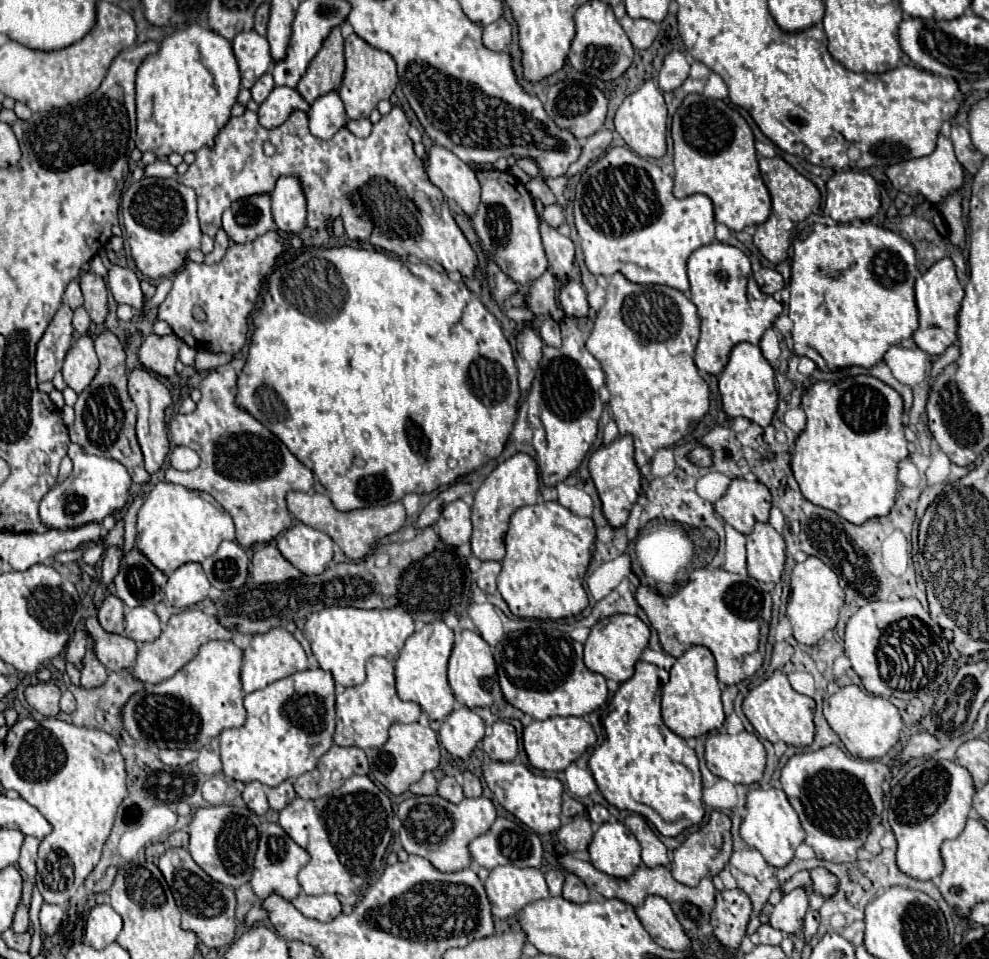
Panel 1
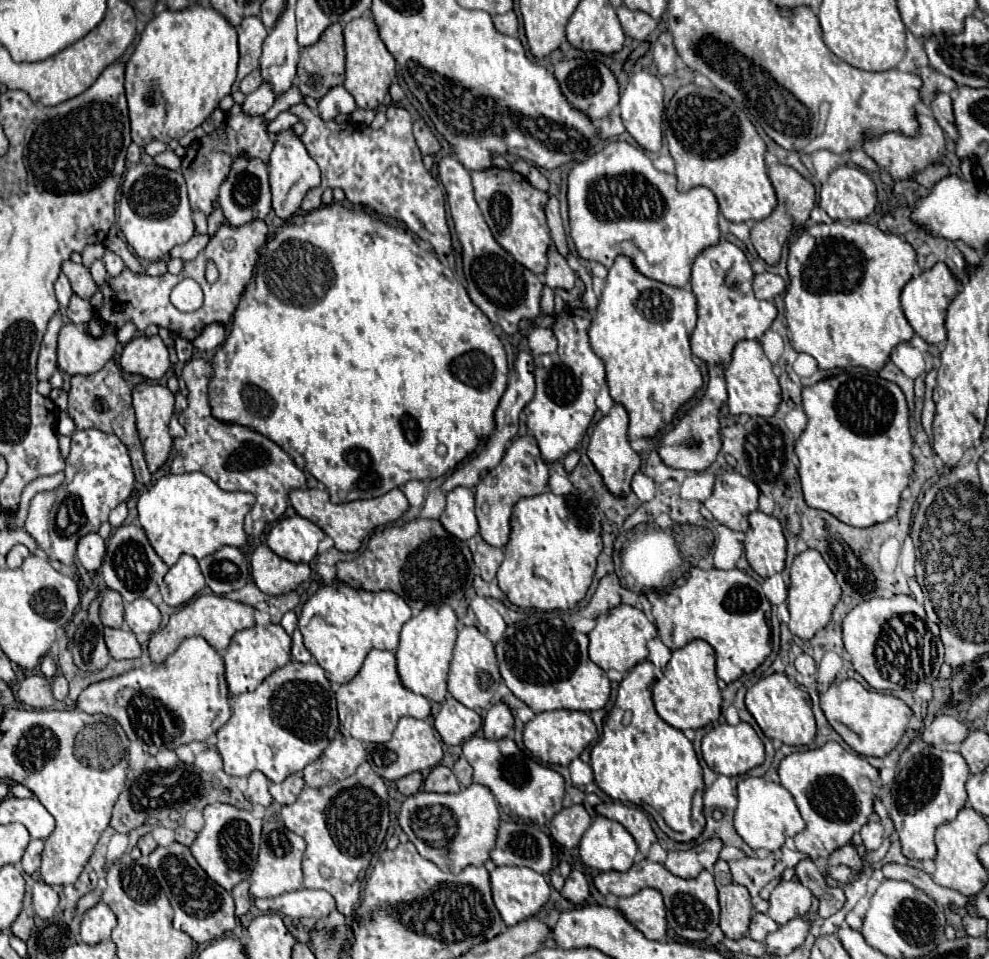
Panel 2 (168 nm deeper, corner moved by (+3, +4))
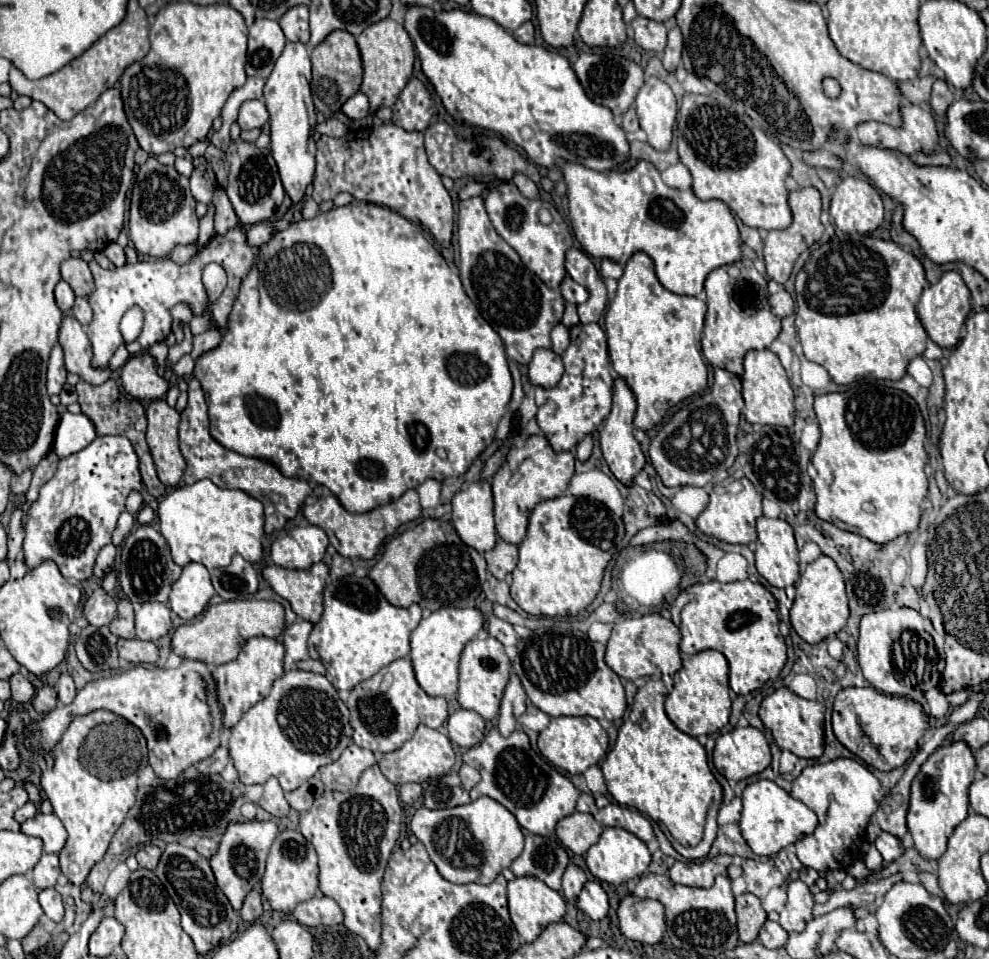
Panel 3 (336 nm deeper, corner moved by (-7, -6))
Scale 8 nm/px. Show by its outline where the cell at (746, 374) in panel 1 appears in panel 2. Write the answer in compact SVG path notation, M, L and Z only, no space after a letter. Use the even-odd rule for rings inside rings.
M741 340L733 350L733 360L725 370L727 380L727 406L731 414L749 414L749 416L773 416L781 402L781 386L773 374L773 366L763 352L763 346L757 340Z

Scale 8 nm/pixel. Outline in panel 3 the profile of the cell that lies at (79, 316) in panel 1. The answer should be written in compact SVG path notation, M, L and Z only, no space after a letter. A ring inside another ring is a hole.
M77 298L77 300L75 300L73 314L75 314L75 318L77 318L83 326L87 326L87 324L93 320L93 312L91 312L91 306L89 306L87 298Z

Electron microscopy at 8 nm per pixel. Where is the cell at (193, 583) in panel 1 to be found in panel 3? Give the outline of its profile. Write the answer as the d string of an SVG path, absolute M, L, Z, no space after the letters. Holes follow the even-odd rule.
M189 562L189 566L183 568L181 578L173 584L169 604L177 616L181 616L183 620L193 620L205 610L213 594L215 590L211 586L207 568L197 562Z

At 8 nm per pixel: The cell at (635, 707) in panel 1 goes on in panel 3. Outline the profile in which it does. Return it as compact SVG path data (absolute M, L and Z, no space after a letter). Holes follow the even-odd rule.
M653 678L637 690L629 720L619 728L617 742L613 750L607 754L605 762L601 764L601 770L609 794L619 804L637 808L639 812L647 814L652 821L657 822L669 842L673 844L673 848L683 858L705 858L717 836L719 804L711 802L717 794L721 794L721 786L708 765L705 748L697 742L697 738L677 730L673 722L667 718L663 710L665 696L665 684Z

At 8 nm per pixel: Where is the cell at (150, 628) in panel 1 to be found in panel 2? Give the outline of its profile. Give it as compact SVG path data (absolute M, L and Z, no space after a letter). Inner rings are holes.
M137 598L131 604L125 606L125 624L135 632L145 632L153 634L159 630L161 624L161 612L159 608L147 600L147 598Z

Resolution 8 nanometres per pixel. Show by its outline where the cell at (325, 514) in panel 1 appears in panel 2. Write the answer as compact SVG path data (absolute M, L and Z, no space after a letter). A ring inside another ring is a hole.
M301 488L301 490L291 490L289 500L291 500L291 506L295 508L295 512L299 516L311 520L313 524L317 524L335 542L335 548L341 552L357 552L367 534L371 534L377 526L385 526L389 522L395 522L409 508L407 498L399 488L393 488L391 492L387 492L379 498L355 500L355 502L347 502L347 504L333 504L329 500L327 490L319 490L319 488L305 488L303 490Z

